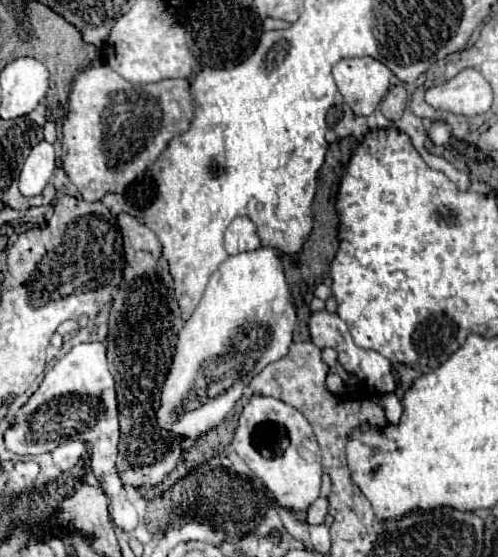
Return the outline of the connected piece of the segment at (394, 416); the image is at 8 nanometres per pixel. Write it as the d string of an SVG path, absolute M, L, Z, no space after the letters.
M387 394L383 400L383 410L385 410L385 416L389 420L389 424L399 424L401 420L401 414L403 414L403 404L401 400L395 396L395 394Z

